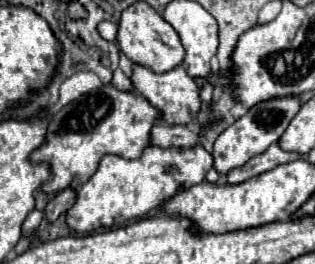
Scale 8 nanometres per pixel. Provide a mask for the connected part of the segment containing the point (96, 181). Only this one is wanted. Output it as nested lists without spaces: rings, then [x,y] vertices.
[[[202,144],[194,146],[192,150],[148,146],[148,150],[144,150],[144,154],[136,160],[108,154],[102,158],[96,174],[78,190],[76,204],[72,206],[72,210],[68,210],[66,222],[80,234],[124,224],[126,220],[140,218],[148,210],[160,206],[178,190],[200,184],[210,168],[212,154],[206,152]]]

